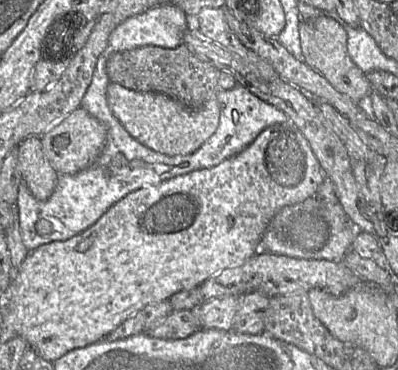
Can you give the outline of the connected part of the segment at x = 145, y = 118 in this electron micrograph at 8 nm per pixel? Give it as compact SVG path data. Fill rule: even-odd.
M110 82L107 100L113 115L134 139L165 155L194 152L212 136L219 123L219 110L214 97L197 109L189 109L165 94L134 91Z

